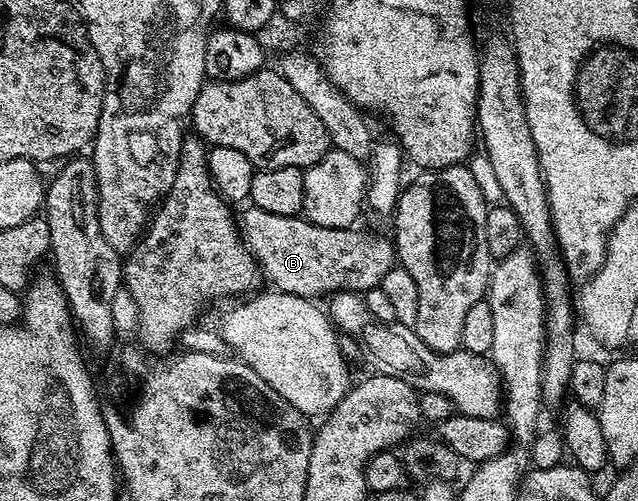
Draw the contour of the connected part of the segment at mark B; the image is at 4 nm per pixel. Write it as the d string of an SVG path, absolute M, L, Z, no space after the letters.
M253 205L246 209L237 222L243 245L259 263L262 277L268 278L278 293L319 300L340 290L366 292L376 289L385 272L397 264L395 243L390 237L378 238L360 228L321 228L306 217L273 216L273 212L261 212Z

